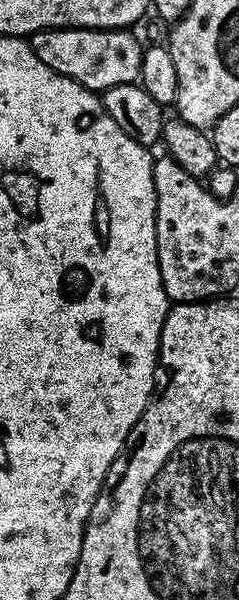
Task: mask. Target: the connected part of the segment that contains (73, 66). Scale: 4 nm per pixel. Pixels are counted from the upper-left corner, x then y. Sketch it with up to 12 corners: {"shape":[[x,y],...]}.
{"shape":[[36,30],[29,47],[94,92],[137,82],[134,31]]}

